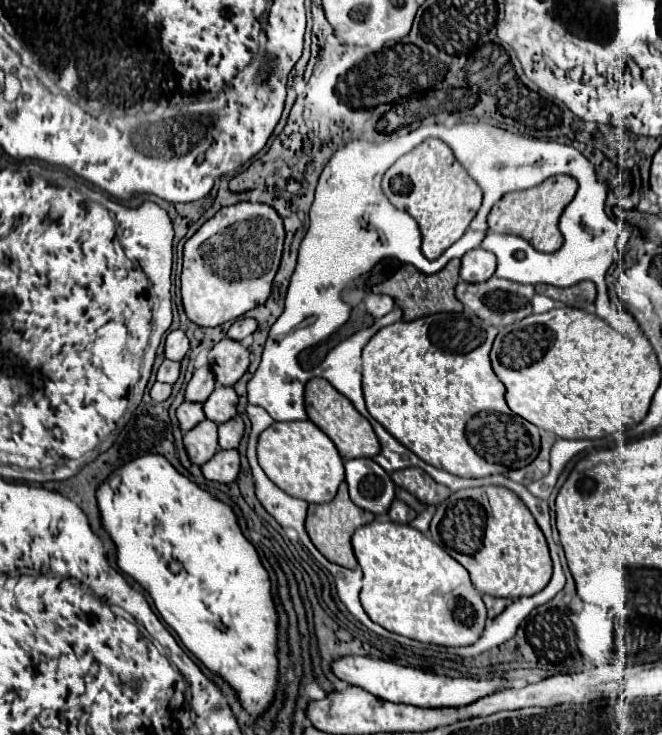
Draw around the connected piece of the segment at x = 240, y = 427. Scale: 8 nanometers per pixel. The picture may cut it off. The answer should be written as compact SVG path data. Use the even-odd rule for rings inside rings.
M239 415L225 421L225 425L219 425L219 445L221 445L221 449L239 447L243 433L245 433L245 423Z

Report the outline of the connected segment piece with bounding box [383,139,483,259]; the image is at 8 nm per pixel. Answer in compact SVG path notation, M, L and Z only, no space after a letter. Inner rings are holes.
M427 139L417 149L399 157L383 177L383 193L397 209L407 211L419 223L423 235L421 251L427 259L437 259L467 231L483 199L481 187L441 139Z

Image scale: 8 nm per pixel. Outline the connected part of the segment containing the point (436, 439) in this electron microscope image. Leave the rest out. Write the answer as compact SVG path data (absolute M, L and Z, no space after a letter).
M469 309L383 327L363 347L363 395L367 411L417 457L453 475L467 479L489 477L527 467L539 455L539 443L533 443L527 423L507 407L505 387L491 369L489 351L495 337L497 329L469 313Z

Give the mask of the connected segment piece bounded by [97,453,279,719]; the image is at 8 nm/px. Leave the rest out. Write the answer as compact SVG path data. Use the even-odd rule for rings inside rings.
M149 453L149 455L141 455L129 463L125 463L121 469L119 469L119 487L117 489L111 489L109 483L101 485L101 489L97 489L97 507L99 507L99 515L101 515L101 525L103 529L109 533L111 541L115 543L115 549L117 549L117 567L127 573L129 577L133 577L147 593L149 597L153 599L155 603L155 609L159 611L159 615L163 617L163 621L179 635L181 643L211 671L215 673L217 677L221 677L239 697L239 703L241 707L245 709L245 713L251 717L251 719L259 719L273 703L275 699L275 693L277 693L277 687L279 687L279 659L277 659L277 653L279 653L279 613L275 609L275 603L273 603L273 595L271 595L271 579L269 579L269 573L267 569L261 565L261 559L259 559L259 553L257 549L247 541L247 537L243 535L241 527L239 527L239 521L237 521L237 515L233 511L231 505L223 503L221 499L217 499L215 495L211 495L209 491L201 489L199 485L195 485L189 477L185 477L183 473L179 473L167 459L165 455L159 455L159 453ZM177 559L179 561L179 569L171 571L169 569L169 563Z

